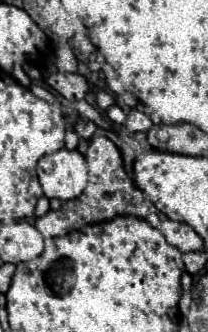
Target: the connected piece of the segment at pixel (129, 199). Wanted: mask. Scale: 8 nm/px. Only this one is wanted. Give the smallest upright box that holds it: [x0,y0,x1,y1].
[35,137,151,237]

